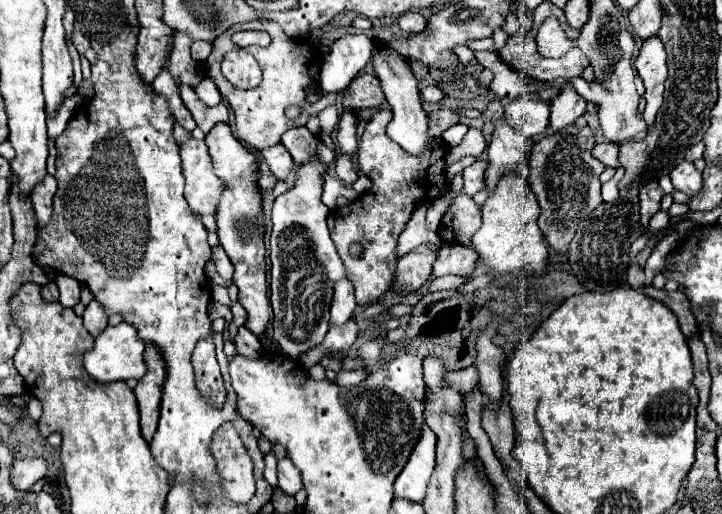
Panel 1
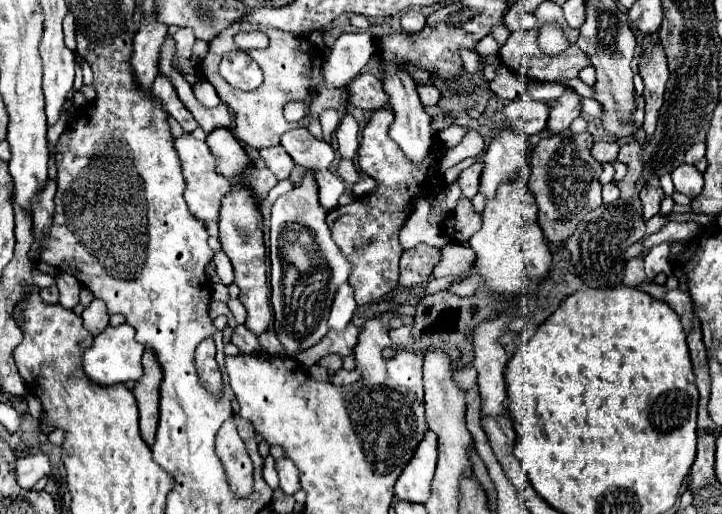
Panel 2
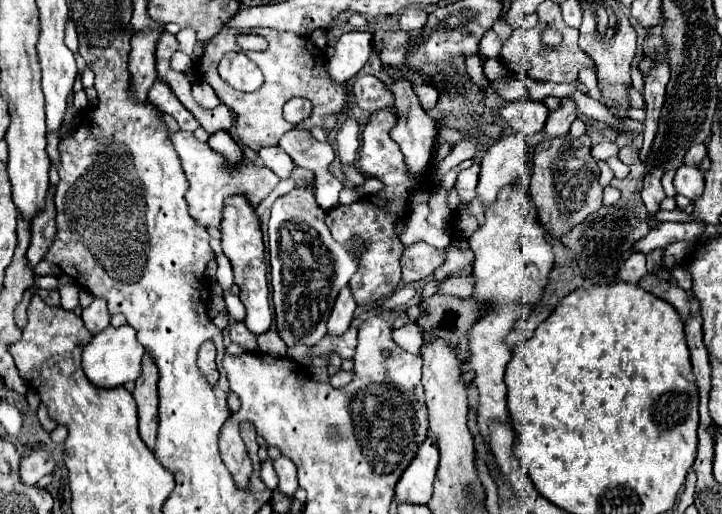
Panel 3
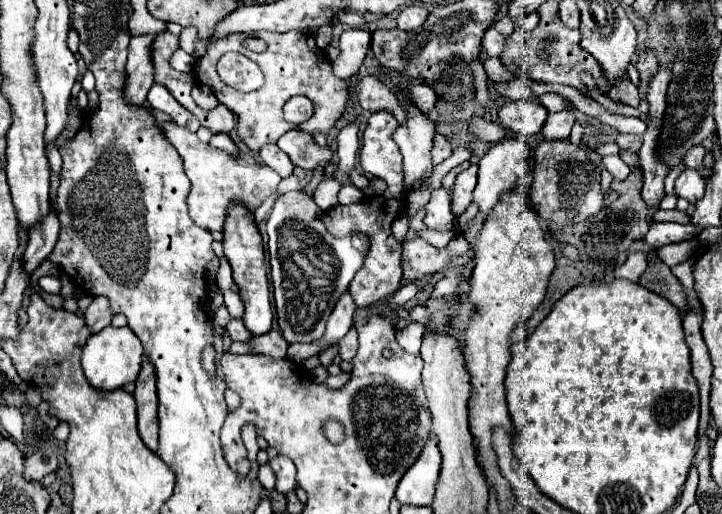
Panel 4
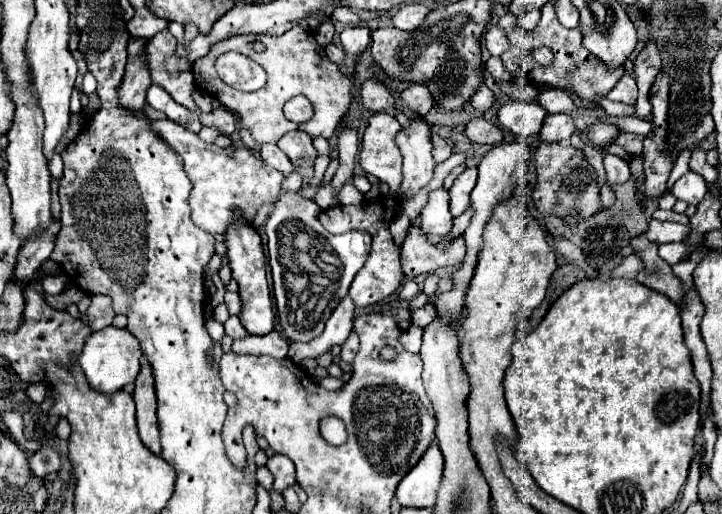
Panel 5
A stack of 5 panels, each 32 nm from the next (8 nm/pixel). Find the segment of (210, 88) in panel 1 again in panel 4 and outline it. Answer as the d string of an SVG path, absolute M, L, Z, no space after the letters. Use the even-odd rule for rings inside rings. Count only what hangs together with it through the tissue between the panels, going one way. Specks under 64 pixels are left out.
M194 86L192 98L194 98L194 102L196 102L202 110L212 110L212 108L218 104L216 96L214 96L206 86Z

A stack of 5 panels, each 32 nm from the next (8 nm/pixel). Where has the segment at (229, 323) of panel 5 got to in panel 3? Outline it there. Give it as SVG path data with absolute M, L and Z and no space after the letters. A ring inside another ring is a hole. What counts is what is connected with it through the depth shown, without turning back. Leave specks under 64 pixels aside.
M234 322L228 326L230 330L230 338L232 342L244 346L244 348L256 348L256 336L252 332L246 330L246 326L242 322Z

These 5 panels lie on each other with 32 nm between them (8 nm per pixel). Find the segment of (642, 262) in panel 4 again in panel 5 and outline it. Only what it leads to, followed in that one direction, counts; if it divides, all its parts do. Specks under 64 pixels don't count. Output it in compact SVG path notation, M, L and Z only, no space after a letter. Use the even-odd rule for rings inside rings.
M630 254L622 260L622 264L614 270L614 276L622 276L622 278L634 278L638 272L642 270L642 262L636 254Z

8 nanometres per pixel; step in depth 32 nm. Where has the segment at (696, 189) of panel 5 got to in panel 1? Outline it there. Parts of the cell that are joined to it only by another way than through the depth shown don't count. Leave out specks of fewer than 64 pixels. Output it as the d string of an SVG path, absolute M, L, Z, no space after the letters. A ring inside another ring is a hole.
M680 162L672 172L670 172L672 184L676 190L684 192L686 196L696 196L702 188L702 172L694 168L690 162Z

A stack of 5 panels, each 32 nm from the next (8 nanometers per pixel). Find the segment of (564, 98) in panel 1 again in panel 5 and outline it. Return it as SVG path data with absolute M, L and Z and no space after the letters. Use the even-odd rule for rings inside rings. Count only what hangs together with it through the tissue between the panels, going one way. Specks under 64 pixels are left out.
M548 114L544 120L544 128L540 130L540 142L558 144L570 140L574 132L574 122L568 114Z

